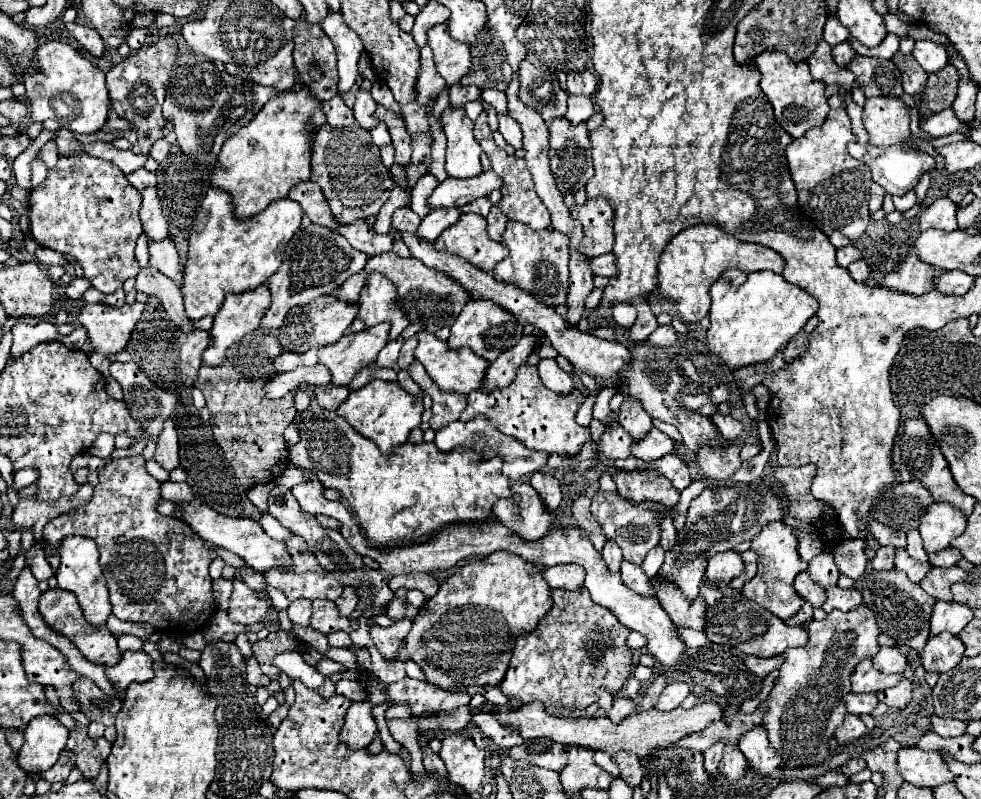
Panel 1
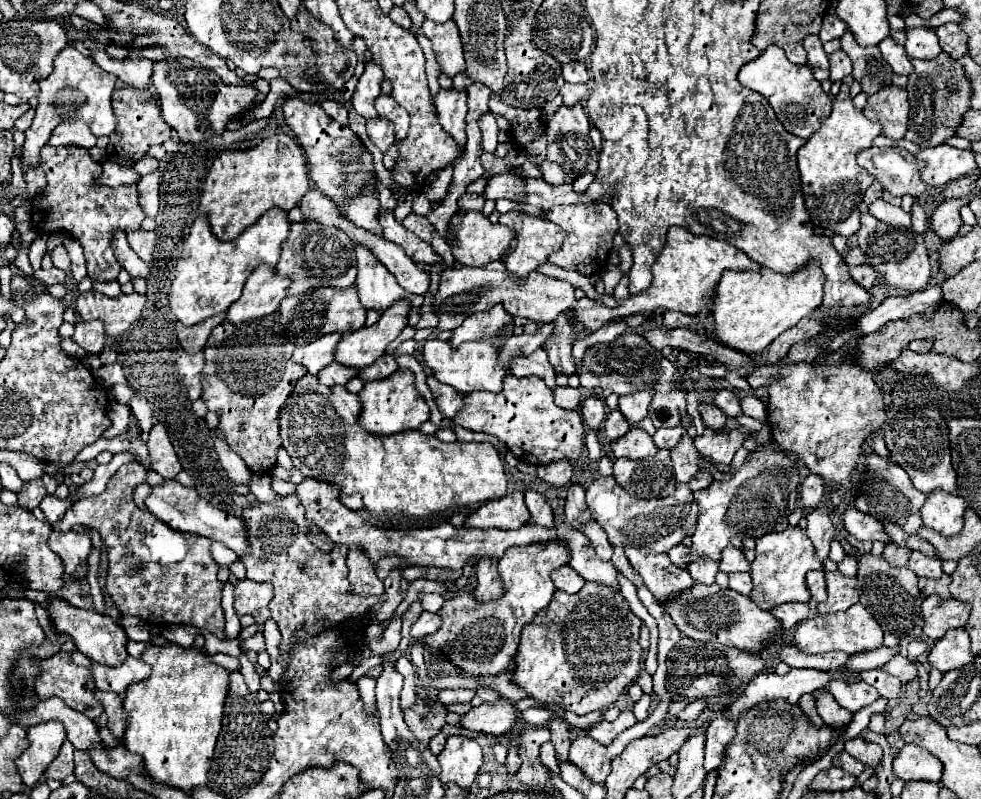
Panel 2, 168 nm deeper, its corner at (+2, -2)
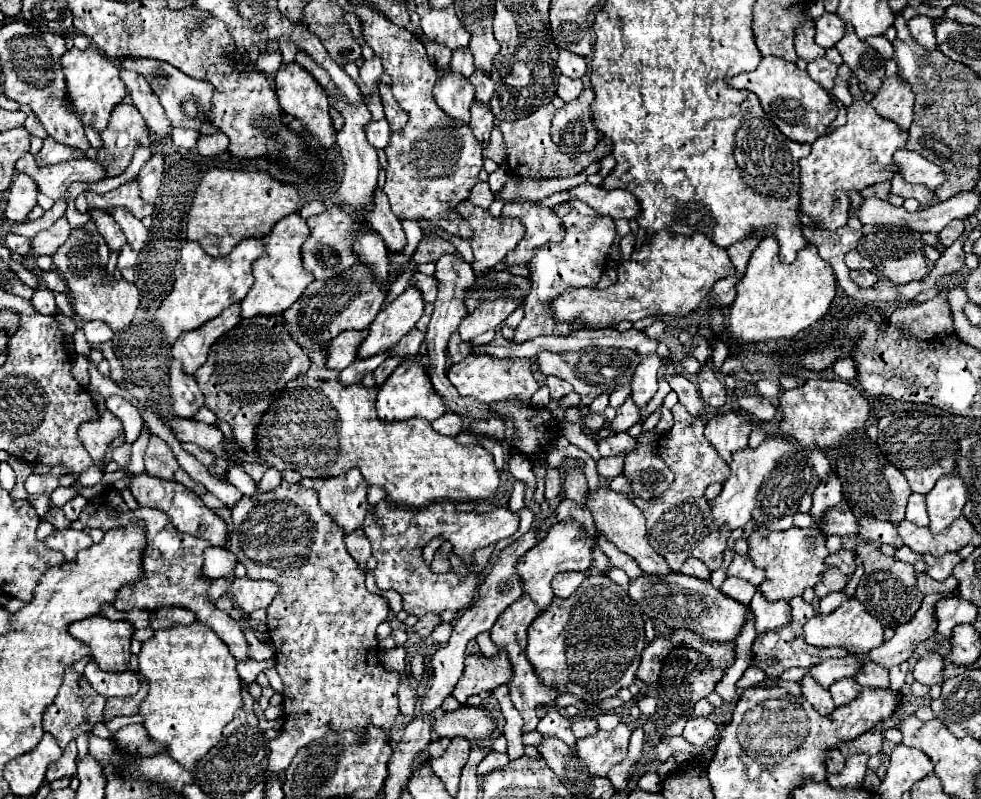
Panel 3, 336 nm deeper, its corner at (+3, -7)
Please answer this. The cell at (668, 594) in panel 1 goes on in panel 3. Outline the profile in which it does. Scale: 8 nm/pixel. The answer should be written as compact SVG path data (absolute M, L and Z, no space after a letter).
M600 487L596 493L588 495L588 509L594 515L596 521L596 529L608 537L608 541L612 541L618 549L622 549L626 555L630 555L642 569L642 573L646 575L670 575L672 569L668 567L668 563L664 561L664 557L660 557L650 543L646 541L646 521L642 511L626 497L620 495L608 487Z

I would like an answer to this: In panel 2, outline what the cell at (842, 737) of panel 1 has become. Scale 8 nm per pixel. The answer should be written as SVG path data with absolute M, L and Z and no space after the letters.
M827 688L815 690L815 692L813 692L813 698L815 698L815 702L817 702L817 712L819 712L819 716L823 718L825 724L829 724L829 726L847 726L847 724L851 722L853 714L851 714L849 710L841 708L841 706L835 702L833 694L827 692Z

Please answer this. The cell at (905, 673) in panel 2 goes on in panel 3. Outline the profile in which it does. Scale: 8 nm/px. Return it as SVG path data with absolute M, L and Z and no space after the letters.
M930 653L928 657L922 657L918 665L914 667L912 675L918 683L924 685L942 685L942 669L944 669L944 657L938 653Z

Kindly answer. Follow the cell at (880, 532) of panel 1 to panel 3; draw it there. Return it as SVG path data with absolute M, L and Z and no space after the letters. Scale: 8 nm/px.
M846 501L840 507L828 511L828 519L824 519L824 531L828 531L828 535L840 535L840 537L858 535L858 519Z

